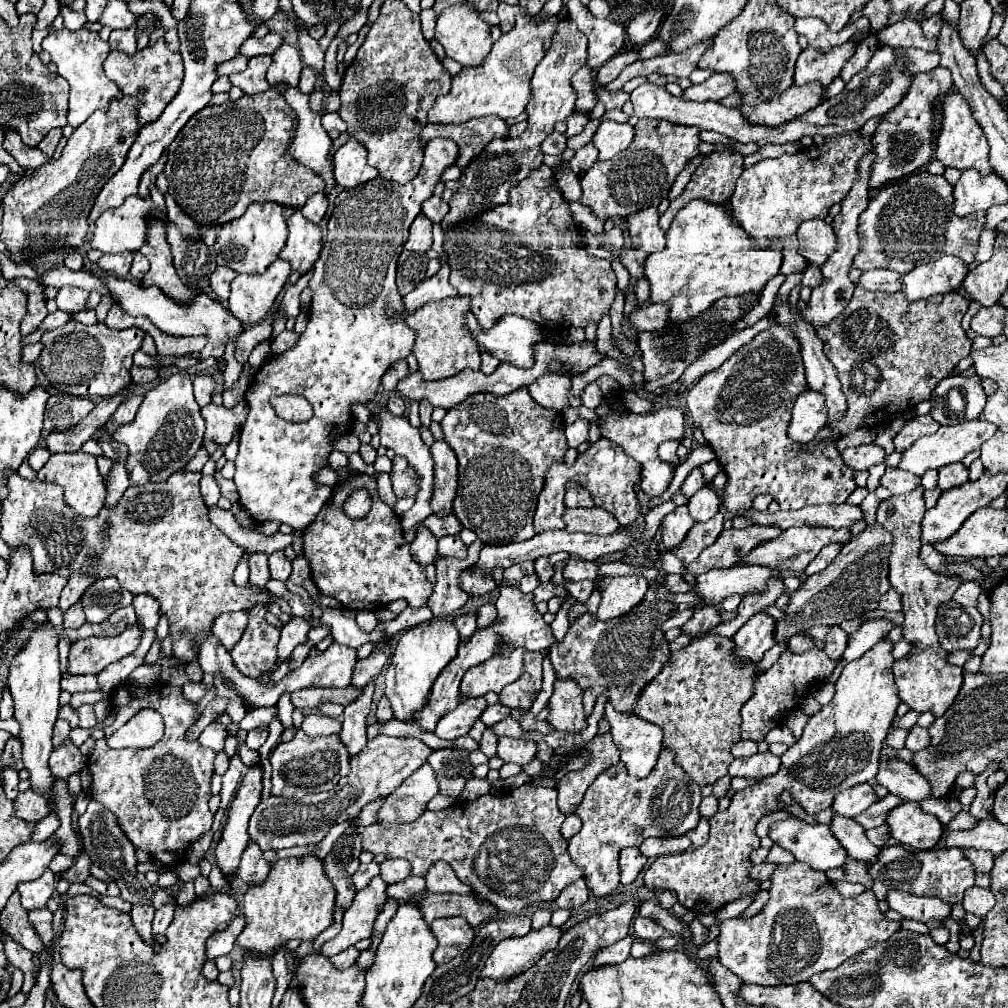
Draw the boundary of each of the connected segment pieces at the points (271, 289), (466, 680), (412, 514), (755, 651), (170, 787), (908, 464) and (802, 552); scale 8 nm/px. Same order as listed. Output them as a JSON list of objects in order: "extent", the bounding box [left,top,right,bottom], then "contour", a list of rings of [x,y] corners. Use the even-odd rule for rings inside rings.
[{"extent":[229,260,291,324],"contour":[[[275,260],[263,274],[239,274],[231,282],[229,312],[243,324],[257,324],[271,310],[289,274],[291,266],[285,260]]]},{"extent":[461,648,525,696],"contour":[[[515,648],[509,656],[495,654],[491,660],[469,668],[461,682],[461,692],[467,696],[485,696],[487,692],[501,692],[507,684],[523,674],[525,648]]]},{"extent":[377,408,435,530],"contour":[[[381,408],[377,414],[379,414],[379,418],[381,418],[381,432],[379,432],[379,434],[381,434],[381,446],[383,446],[383,448],[391,448],[395,454],[405,456],[407,462],[409,462],[409,466],[411,466],[411,468],[415,470],[415,474],[419,476],[419,490],[417,490],[417,496],[415,496],[415,506],[401,516],[401,526],[403,526],[403,530],[409,530],[411,526],[419,524],[419,522],[425,520],[427,516],[435,514],[433,508],[431,508],[431,504],[429,504],[431,498],[433,498],[433,458],[431,458],[429,448],[427,448],[425,442],[421,440],[419,430],[413,428],[407,418],[395,416],[395,414],[391,414],[387,408]]]},{"extent":[731,612,775,662],"contour":[[[763,612],[751,616],[731,638],[735,642],[733,654],[741,662],[761,662],[765,652],[775,644],[771,642],[771,624],[775,624],[775,620]]]},{"extent":[87,684,217,866],"contour":[[[133,684],[119,686],[111,696],[111,714],[115,720],[111,726],[103,728],[105,736],[127,724],[143,708],[157,710],[163,716],[163,738],[151,748],[125,750],[109,748],[105,738],[97,740],[95,750],[87,760],[93,774],[91,796],[119,816],[121,828],[127,832],[127,838],[135,848],[149,852],[163,866],[175,866],[183,862],[187,848],[213,824],[213,814],[209,812],[207,802],[211,798],[213,760],[217,752],[185,738],[187,730],[201,714],[193,702],[183,698],[181,688],[169,684],[157,688]]]},{"extent":[899,420,995,476],"contour":[[[969,420],[963,424],[955,424],[955,426],[941,426],[935,434],[931,436],[923,436],[919,438],[911,448],[907,448],[903,452],[903,458],[899,462],[901,470],[909,470],[917,476],[923,476],[927,470],[939,470],[947,464],[953,462],[961,462],[969,452],[979,450],[981,444],[995,432],[995,424],[991,422],[981,422],[981,420]]]},{"extent":[743,528,851,572],"contour":[[[787,528],[783,530],[781,536],[777,536],[775,540],[761,544],[759,548],[753,548],[749,552],[749,556],[743,560],[745,564],[759,564],[759,566],[767,566],[773,570],[789,570],[789,572],[803,572],[807,568],[807,564],[821,552],[823,546],[827,544],[847,544],[851,540],[851,530],[849,528]]]}]

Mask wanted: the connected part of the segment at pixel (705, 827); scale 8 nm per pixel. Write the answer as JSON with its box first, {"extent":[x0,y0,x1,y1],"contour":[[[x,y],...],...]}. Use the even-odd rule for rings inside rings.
{"extent":[687,818,709,846],"contour":[[[701,818],[697,828],[687,832],[687,836],[693,840],[693,846],[703,846],[707,842],[707,836],[709,836],[709,820]]]}

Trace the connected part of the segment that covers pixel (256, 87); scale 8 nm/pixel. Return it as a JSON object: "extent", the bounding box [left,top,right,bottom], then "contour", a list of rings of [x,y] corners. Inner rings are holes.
{"extent":[229,56,271,94],"contour":[[[253,56],[249,60],[247,70],[231,74],[229,80],[233,86],[239,86],[245,94],[259,94],[269,88],[267,80],[265,80],[265,72],[267,72],[269,64],[271,64],[271,56]]]}

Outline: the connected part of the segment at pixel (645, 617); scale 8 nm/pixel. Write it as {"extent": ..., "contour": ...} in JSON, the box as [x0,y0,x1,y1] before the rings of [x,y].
{"extent":[549,586,675,716],"contour":[[[649,586],[645,598],[631,612],[607,622],[597,620],[593,614],[583,614],[569,626],[565,640],[551,646],[549,658],[557,678],[571,678],[583,688],[587,716],[593,712],[599,696],[607,696],[607,702],[611,702],[617,712],[633,714],[643,688],[663,670],[671,656],[669,642],[659,624],[663,624],[673,610],[675,604],[657,598],[657,592]]]}

